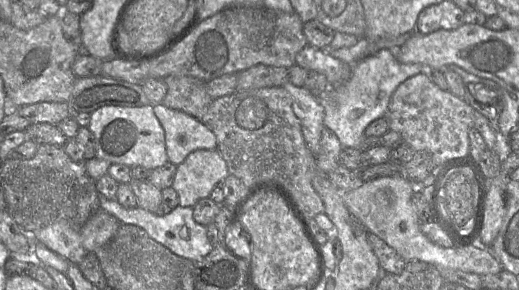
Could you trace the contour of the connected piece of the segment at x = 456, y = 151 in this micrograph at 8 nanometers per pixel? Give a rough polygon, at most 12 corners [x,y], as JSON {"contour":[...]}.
{"contour":[[425,73],[400,83],[385,117],[436,167],[472,159],[474,109]]}

